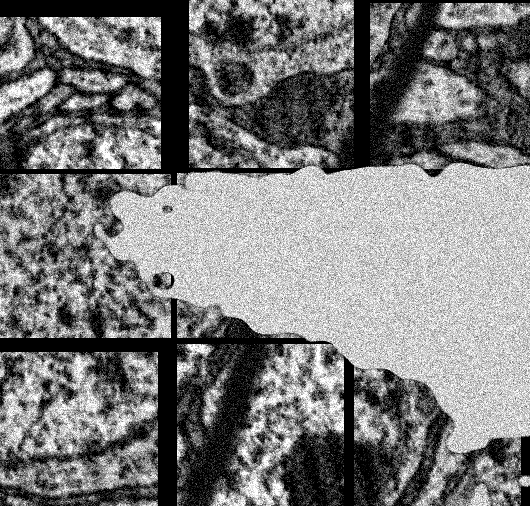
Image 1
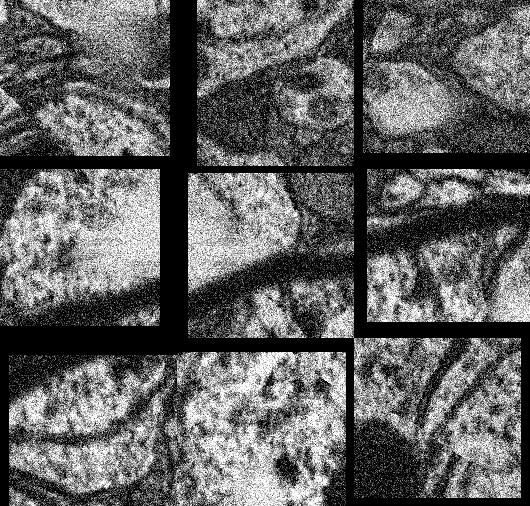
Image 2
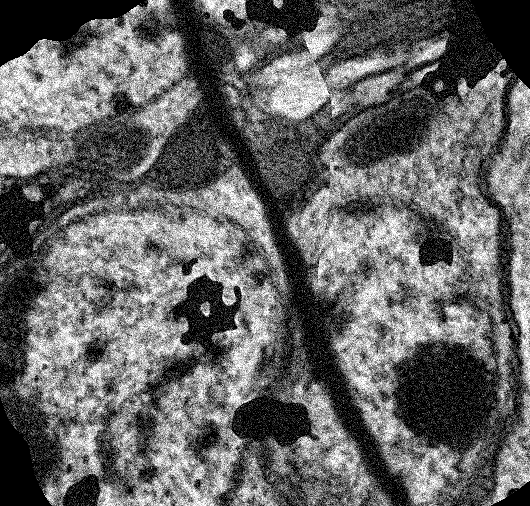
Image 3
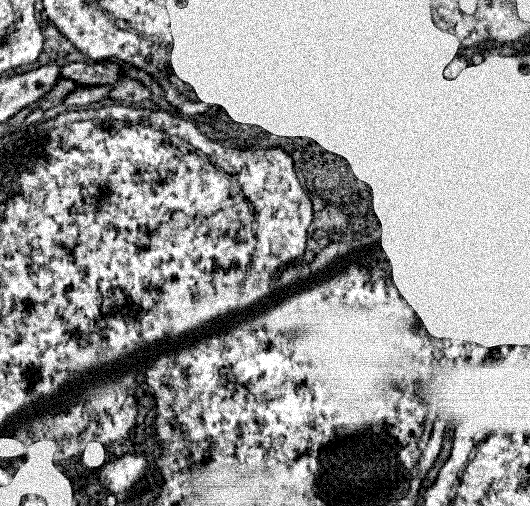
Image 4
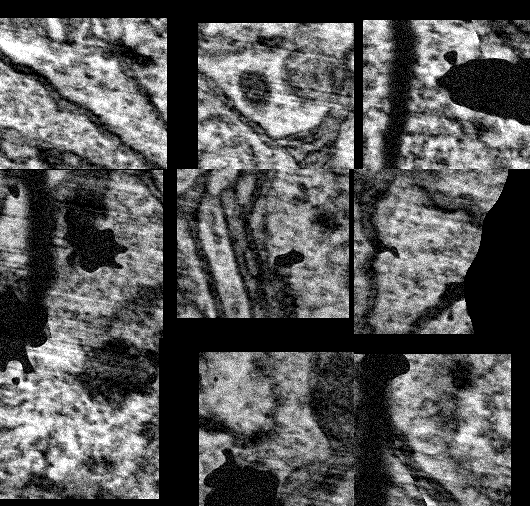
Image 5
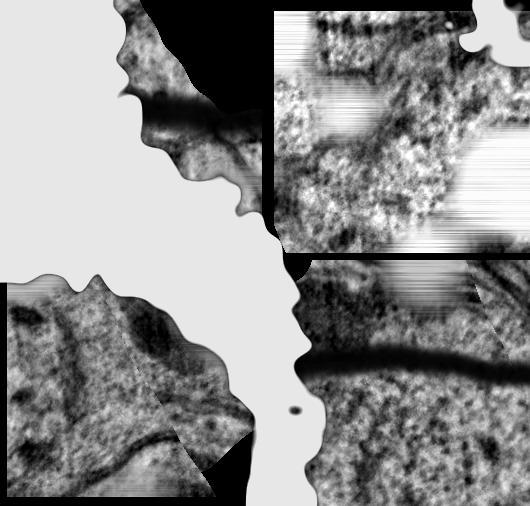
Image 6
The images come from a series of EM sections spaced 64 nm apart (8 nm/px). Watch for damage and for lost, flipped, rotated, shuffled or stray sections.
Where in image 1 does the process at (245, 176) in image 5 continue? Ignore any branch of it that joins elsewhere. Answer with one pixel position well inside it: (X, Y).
(78, 102)

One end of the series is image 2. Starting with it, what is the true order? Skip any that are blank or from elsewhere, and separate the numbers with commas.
2, 3, 4, 1, 6, 5

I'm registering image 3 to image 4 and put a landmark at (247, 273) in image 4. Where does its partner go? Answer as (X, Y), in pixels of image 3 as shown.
(276, 276)

